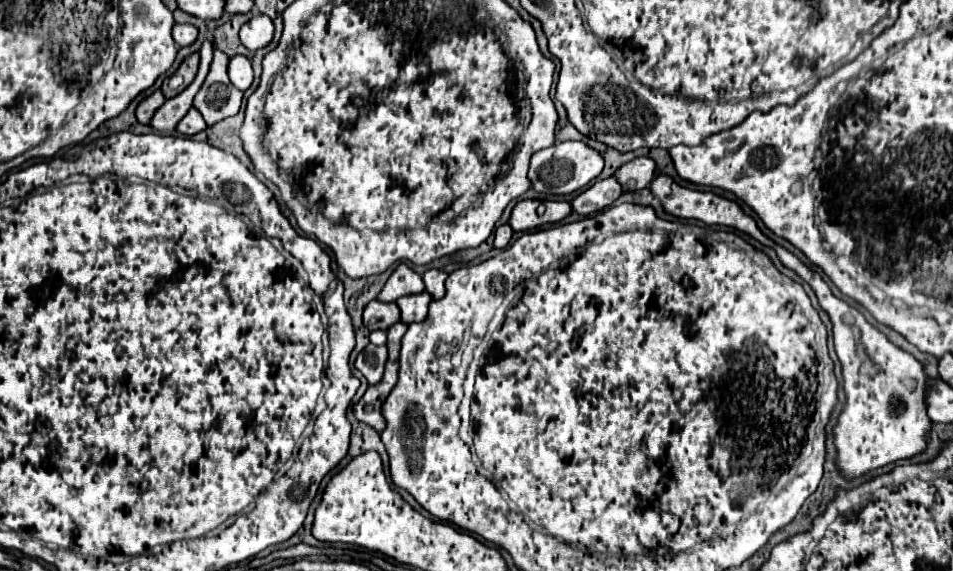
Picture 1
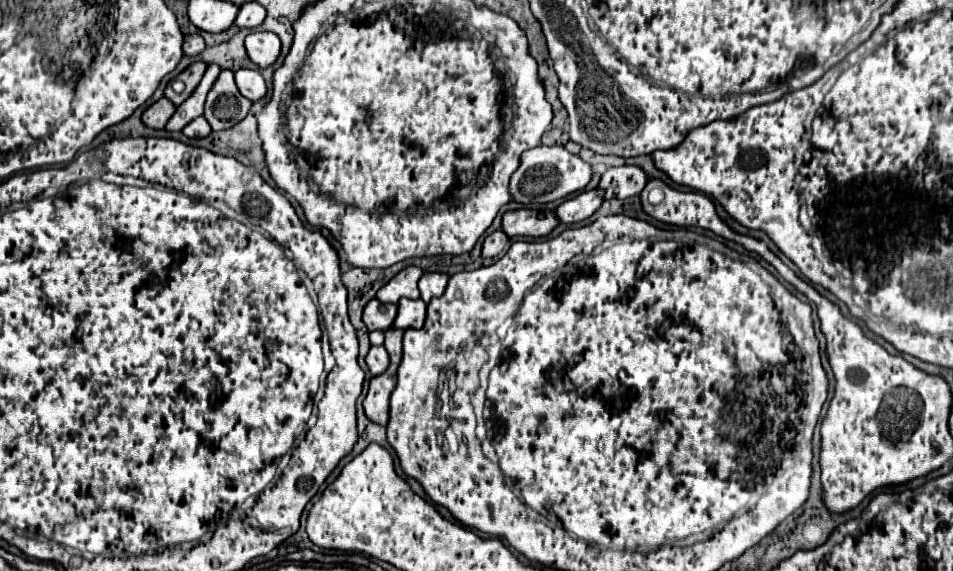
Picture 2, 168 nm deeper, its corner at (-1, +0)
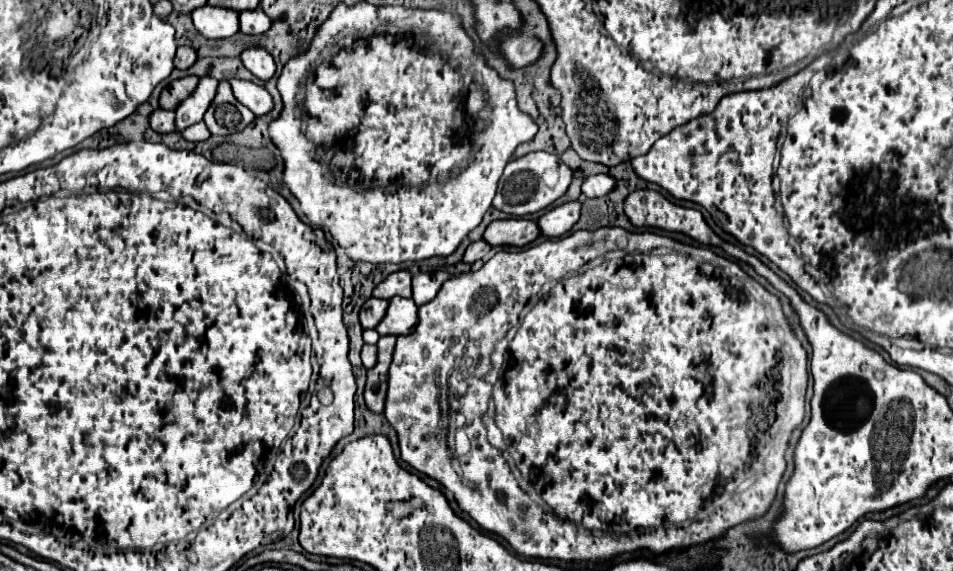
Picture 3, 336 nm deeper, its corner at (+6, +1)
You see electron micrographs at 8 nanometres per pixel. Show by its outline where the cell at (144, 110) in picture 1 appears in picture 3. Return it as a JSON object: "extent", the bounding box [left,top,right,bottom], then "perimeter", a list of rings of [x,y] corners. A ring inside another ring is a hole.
{"extent":[150,108,174,134],"perimeter":[[[156,108],[150,114],[150,128],[156,130],[158,134],[166,134],[166,132],[174,132],[174,110],[164,110],[164,108]]]}

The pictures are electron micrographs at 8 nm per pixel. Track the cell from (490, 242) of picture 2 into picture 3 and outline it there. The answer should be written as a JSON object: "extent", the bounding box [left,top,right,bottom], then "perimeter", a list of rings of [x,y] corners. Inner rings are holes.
{"extent":[464,240,492,264],"perimeter":[[[486,240],[472,242],[472,244],[466,248],[466,252],[464,252],[464,262],[474,264],[476,260],[482,260],[482,258],[484,258],[484,254],[488,254],[488,252],[490,252],[490,248],[492,248],[492,246],[490,246]]]}

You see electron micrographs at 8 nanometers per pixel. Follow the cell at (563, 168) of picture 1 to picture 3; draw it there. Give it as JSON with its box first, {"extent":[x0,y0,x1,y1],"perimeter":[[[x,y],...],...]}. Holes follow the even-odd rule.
{"extent":[494,152,574,216],"perimeter":[[[530,152],[520,158],[512,158],[498,184],[498,192],[494,196],[494,206],[506,214],[514,216],[526,216],[534,214],[538,210],[544,210],[554,200],[558,200],[570,186],[574,174],[572,168],[568,168],[564,162],[560,162],[550,152]]]}

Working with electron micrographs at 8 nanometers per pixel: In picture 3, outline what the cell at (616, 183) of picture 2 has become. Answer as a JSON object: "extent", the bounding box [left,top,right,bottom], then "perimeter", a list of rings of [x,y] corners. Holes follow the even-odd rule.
{"extent":[582,174,616,198],"perimeter":[[[594,174],[584,180],[582,194],[586,198],[600,198],[610,194],[614,188],[616,188],[616,180],[610,174]]]}

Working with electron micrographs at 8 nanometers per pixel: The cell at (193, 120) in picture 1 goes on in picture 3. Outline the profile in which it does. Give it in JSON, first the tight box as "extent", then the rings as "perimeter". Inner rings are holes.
{"extent":[182,122,210,142],"perimeter":[[[198,122],[198,124],[188,126],[188,128],[182,132],[182,136],[184,136],[186,140],[190,140],[190,142],[202,142],[202,140],[208,140],[210,132],[208,132],[208,128],[206,128],[204,122]]]}

